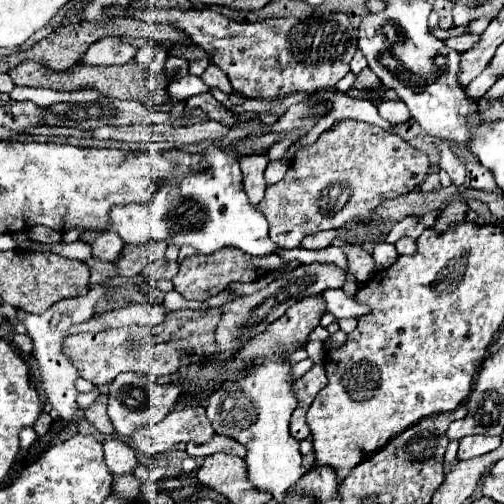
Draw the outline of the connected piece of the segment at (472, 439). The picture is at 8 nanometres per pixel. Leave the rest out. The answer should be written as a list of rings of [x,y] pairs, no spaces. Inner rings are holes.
[[[465,436],[461,438],[457,458],[459,460],[469,460],[475,456],[483,456],[491,450],[495,450],[501,444],[501,436]]]

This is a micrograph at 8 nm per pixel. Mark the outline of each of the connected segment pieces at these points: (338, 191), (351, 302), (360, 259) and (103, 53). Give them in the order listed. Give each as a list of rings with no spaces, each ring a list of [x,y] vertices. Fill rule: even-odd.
[[[351,118],[341,120],[333,130],[323,132],[315,144],[297,152],[285,178],[267,188],[265,198],[259,204],[259,210],[269,222],[271,240],[279,244],[281,248],[297,248],[299,242],[309,234],[341,228],[353,218],[367,216],[387,198],[397,198],[411,192],[423,182],[429,166],[431,166],[429,158],[423,152],[415,150],[401,136],[391,134],[383,128],[377,128],[373,124],[351,120]]]
[[[341,288],[323,292],[323,298],[327,300],[327,312],[335,314],[337,318],[361,318],[369,314],[369,306],[361,304],[355,294],[345,294]]]
[[[347,244],[343,246],[345,254],[347,254],[347,260],[349,260],[349,270],[359,278],[359,284],[365,284],[371,274],[375,272],[375,260],[369,252],[365,252],[361,246],[353,246],[353,244]]]
[[[101,38],[91,44],[91,48],[81,58],[83,64],[95,66],[111,66],[111,64],[127,64],[137,54],[137,48],[121,38]]]

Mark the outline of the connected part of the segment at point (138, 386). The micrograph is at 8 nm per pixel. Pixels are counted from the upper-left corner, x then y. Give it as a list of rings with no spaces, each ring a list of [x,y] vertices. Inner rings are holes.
[[[125,372],[125,374],[117,376],[109,384],[109,404],[107,404],[109,418],[111,418],[117,434],[119,436],[129,436],[135,428],[161,422],[171,412],[171,408],[175,406],[181,390],[183,390],[181,384],[171,384],[171,386],[151,384],[151,380],[145,374]]]

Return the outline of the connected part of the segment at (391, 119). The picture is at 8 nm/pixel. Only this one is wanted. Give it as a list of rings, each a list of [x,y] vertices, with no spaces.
[[[383,100],[383,102],[377,104],[377,108],[379,108],[381,118],[385,118],[391,126],[405,124],[405,122],[411,120],[409,108],[407,108],[405,102],[401,102],[401,100]]]

